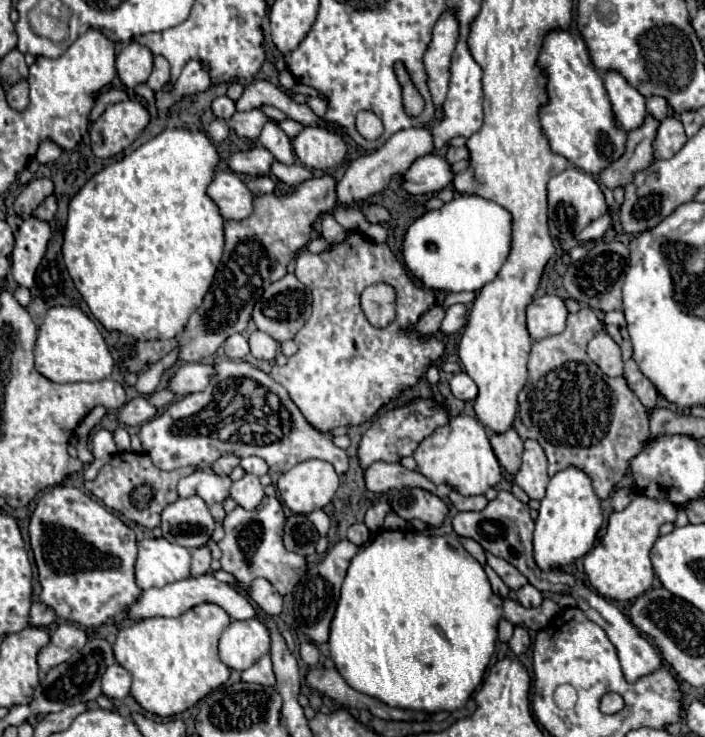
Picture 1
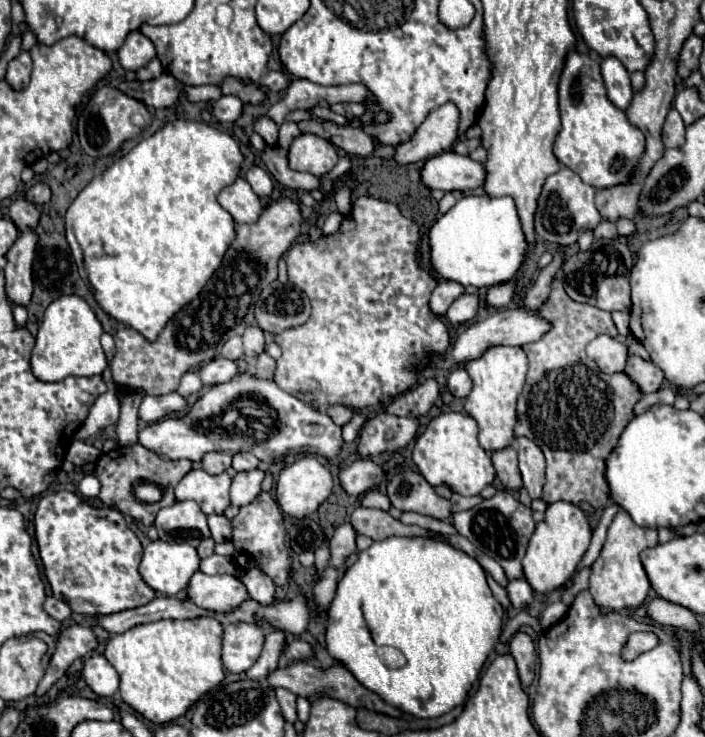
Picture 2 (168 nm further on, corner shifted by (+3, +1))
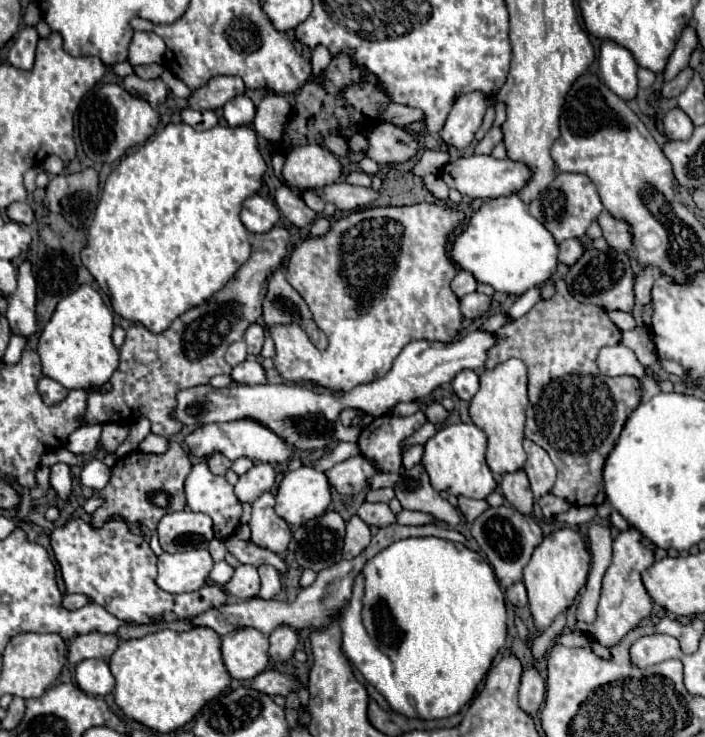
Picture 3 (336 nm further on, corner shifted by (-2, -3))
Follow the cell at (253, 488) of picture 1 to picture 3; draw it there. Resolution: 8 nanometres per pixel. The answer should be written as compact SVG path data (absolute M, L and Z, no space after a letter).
M259 462L251 470L247 470L243 476L239 476L239 482L235 484L235 494L241 502L255 502L263 492L269 492L275 484L275 470L271 464Z

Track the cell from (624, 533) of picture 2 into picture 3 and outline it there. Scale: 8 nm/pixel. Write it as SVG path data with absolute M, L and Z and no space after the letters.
M631 528L627 532L621 532L613 542L613 562L607 568L603 576L603 590L597 604L597 618L591 626L583 626L583 630L593 636L601 646L613 648L617 646L627 632L637 628L643 618L651 616L653 600L647 596L647 590L641 582L641 570L649 568L653 564L653 552L649 552L641 542L641 534Z

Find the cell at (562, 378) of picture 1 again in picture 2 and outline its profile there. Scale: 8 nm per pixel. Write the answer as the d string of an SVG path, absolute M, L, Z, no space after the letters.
M554 280L552 286L554 286L554 288L552 288L552 294L550 294L548 302L538 310L538 312L542 312L542 316L546 316L546 320L550 320L552 330L550 330L546 336L542 336L542 340L538 340L538 342L534 342L534 344L524 344L524 346L522 346L524 352L526 352L526 356L528 356L528 376L526 376L524 390L522 390L520 398L518 398L518 424L516 424L516 428L514 428L514 438L520 438L520 436L530 438L534 444L540 446L540 450L542 450L544 456L546 456L546 484L544 484L544 494L542 494L542 500L544 500L544 502L554 502L554 500L570 500L570 502L574 502L574 504L588 502L592 508L602 510L602 508L606 506L608 498L610 498L610 488L608 488L608 482L606 482L606 460L608 460L610 452L616 448L618 438L620 438L620 434L624 432L624 428L632 422L632 418L634 418L634 404L642 398L642 392L638 390L638 386L636 386L626 374L612 374L612 376L608 376L608 374L600 372L600 368L594 364L594 360L590 360L590 358L586 356L586 344L588 344L590 340L594 340L594 338L600 336L600 334L608 334L608 336L616 336L616 334L618 334L618 332L616 332L616 326L614 326L614 322L612 322L610 312L600 310L600 308L590 306L590 304L574 302L574 300L564 292L560 280Z

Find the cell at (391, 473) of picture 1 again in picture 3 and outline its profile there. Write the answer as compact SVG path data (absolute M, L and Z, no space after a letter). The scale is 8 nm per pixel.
M353 456L325 470L329 484L339 494L351 494L351 496L359 494L361 490L367 490L367 478L371 478L375 472L377 470L363 456Z

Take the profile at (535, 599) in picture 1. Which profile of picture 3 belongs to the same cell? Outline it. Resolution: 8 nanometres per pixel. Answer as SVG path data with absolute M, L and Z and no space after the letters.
M521 582L513 584L507 588L507 600L513 604L513 606L525 606L527 604L527 592L525 592L525 586Z

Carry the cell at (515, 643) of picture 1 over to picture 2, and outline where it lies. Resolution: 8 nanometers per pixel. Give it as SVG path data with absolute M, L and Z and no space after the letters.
M516 632L510 642L510 654L518 664L522 684L524 686L532 684L534 670L536 670L536 648L534 648L532 638L524 632Z

